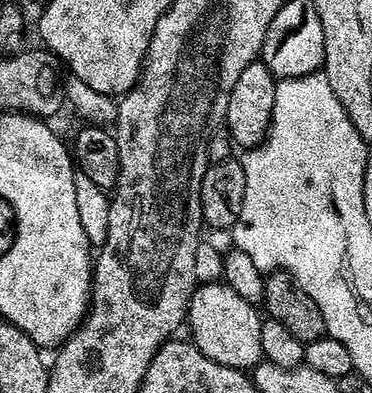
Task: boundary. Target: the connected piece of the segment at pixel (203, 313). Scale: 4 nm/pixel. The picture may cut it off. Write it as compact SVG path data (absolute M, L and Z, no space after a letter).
M216 280L198 285L189 301L187 315L187 330L189 326L190 332L193 333L191 335L193 345L199 348L199 352L203 352L203 356L215 360L215 364L223 364L227 368L235 368L242 372L252 371L253 367L262 361L259 332L263 318L259 310L257 315L257 310L258 307L254 303L243 300L243 296L239 296L235 288L225 285L224 281Z

